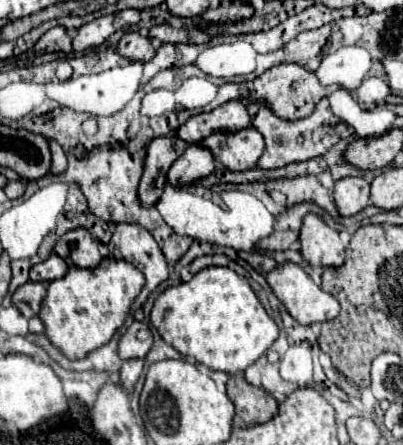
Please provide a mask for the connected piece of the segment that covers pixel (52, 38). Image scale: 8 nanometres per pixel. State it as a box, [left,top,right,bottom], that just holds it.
[35,25,71,53]

